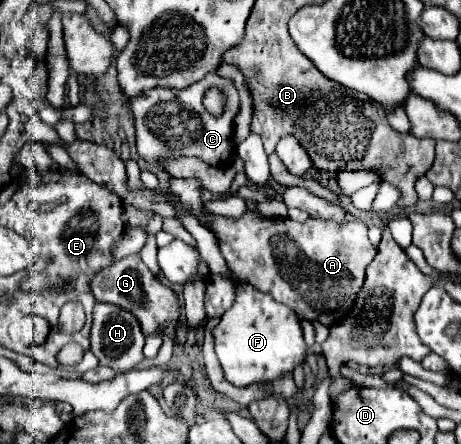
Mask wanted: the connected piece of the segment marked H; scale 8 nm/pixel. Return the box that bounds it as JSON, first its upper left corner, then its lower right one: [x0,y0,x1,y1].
[91,302,145,370]

